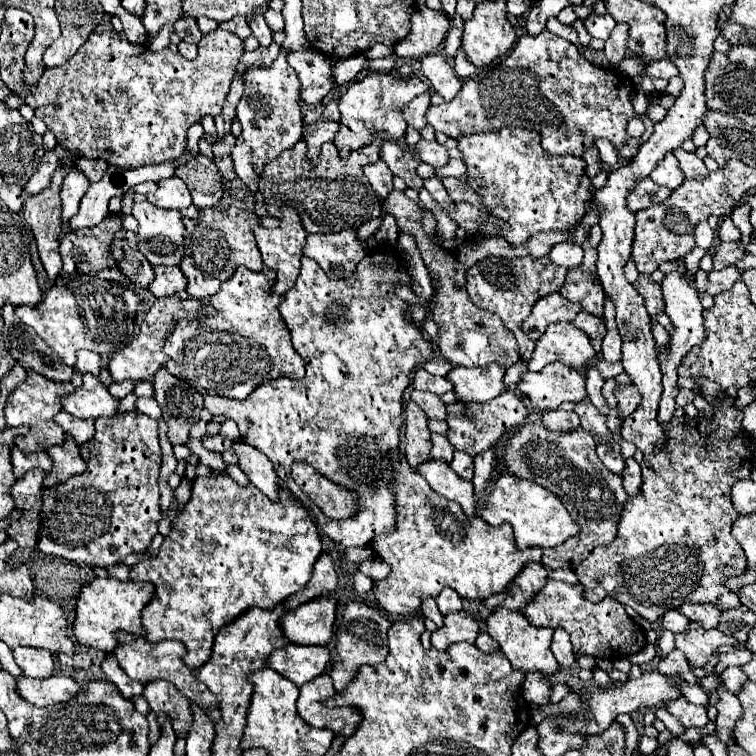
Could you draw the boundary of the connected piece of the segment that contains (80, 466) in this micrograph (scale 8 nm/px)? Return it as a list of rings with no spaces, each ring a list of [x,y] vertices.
[[[65,434],[63,444],[47,448],[47,454],[53,460],[53,468],[43,482],[45,488],[59,484],[59,482],[65,482],[69,476],[85,472],[85,462],[81,460],[81,456],[77,452],[77,444],[69,434]]]

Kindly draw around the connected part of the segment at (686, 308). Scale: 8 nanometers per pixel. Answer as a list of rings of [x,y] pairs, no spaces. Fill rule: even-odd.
[[[673,270],[663,278],[663,300],[665,300],[665,314],[669,316],[673,330],[669,332],[669,344],[667,344],[667,352],[659,352],[659,364],[661,364],[661,372],[663,372],[663,394],[661,394],[661,402],[659,402],[659,424],[667,424],[673,418],[675,412],[675,396],[679,392],[677,386],[677,368],[683,360],[683,356],[697,344],[701,344],[707,334],[705,334],[705,322],[703,322],[703,306],[697,294],[697,286],[695,286],[695,274],[687,276],[687,272],[679,272]]]

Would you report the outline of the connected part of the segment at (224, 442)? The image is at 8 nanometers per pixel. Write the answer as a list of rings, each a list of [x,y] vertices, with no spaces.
[[[217,434],[217,436],[205,436],[205,438],[203,438],[203,446],[205,446],[207,450],[211,450],[211,452],[223,454],[225,450],[229,450],[229,448],[233,446],[233,442]]]

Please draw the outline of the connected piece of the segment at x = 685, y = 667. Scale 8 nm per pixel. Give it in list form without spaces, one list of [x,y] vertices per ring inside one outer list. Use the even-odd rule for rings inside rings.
[[[673,650],[669,656],[661,658],[657,668],[665,676],[683,676],[685,682],[699,684],[699,678],[693,674],[693,670],[689,668],[689,664],[685,664],[685,656],[681,656],[681,652],[677,652],[677,650]]]

